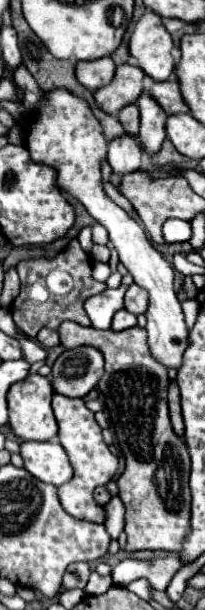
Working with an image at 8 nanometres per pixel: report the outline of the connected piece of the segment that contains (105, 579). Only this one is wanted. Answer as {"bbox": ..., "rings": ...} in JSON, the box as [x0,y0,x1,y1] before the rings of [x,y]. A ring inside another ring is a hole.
{"bbox":[85,572,113,594],"rings":[[[91,572],[91,578],[89,578],[89,584],[85,588],[87,594],[103,594],[107,592],[107,588],[113,584],[113,578],[111,574],[109,576],[99,576],[97,572]]]}

